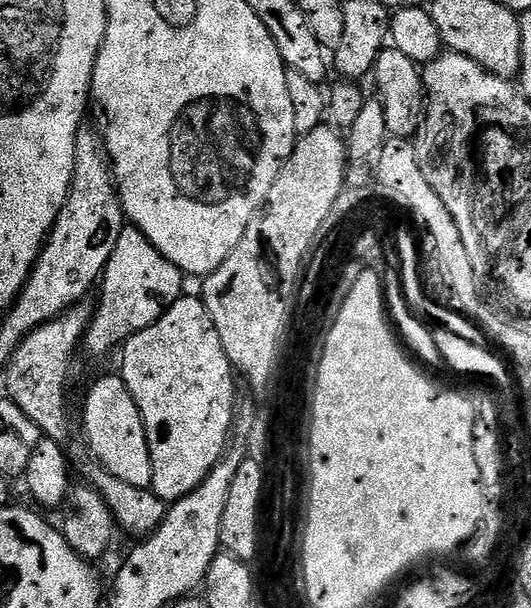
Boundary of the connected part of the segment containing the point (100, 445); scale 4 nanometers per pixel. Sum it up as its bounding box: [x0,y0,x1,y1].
[84,372,154,490]

